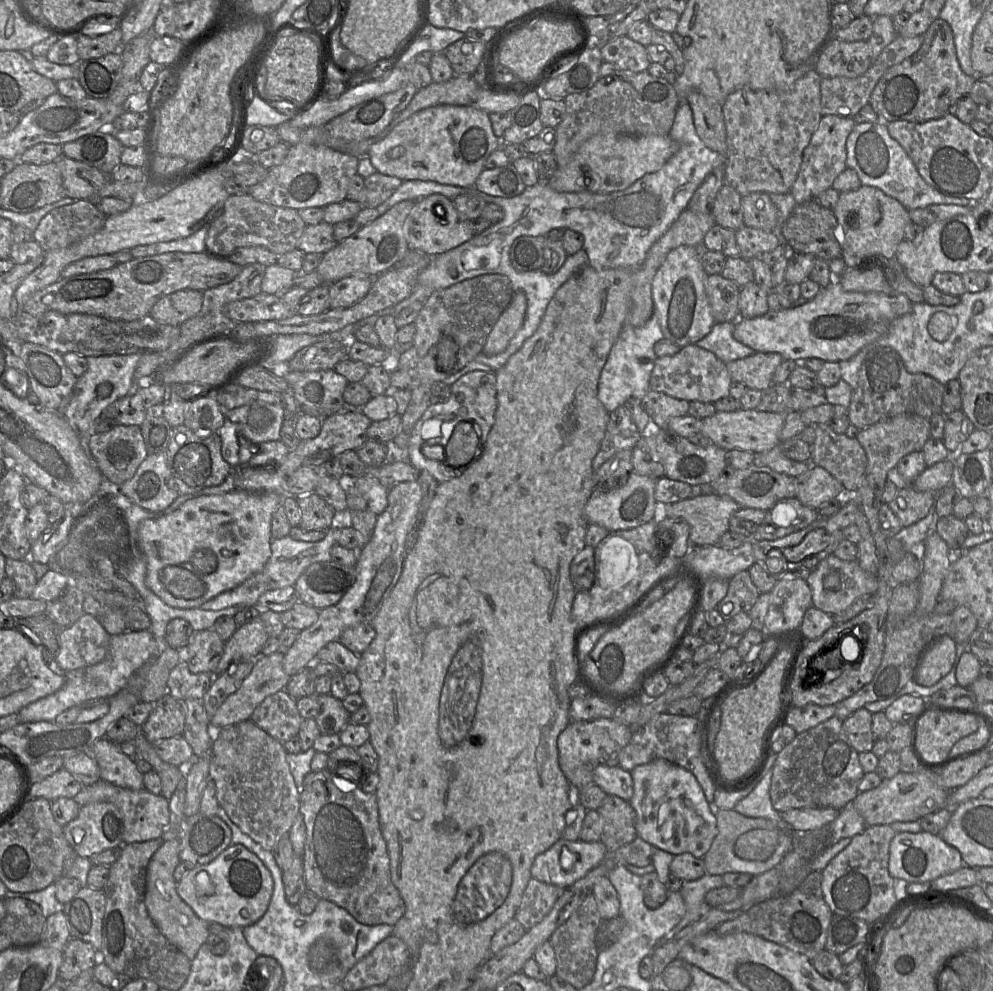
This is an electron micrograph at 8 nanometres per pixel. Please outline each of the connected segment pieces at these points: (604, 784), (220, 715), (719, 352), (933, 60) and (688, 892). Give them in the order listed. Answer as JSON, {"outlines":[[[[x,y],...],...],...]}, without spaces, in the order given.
{"outlines":[[[[598,765],[593,774],[594,783],[600,786],[608,795],[616,795],[625,800],[633,796],[633,779],[631,771],[625,770],[619,765]]],[[[275,652],[271,655],[261,655],[255,660],[254,667],[245,678],[240,688],[231,694],[219,707],[216,713],[210,717],[210,725],[213,730],[249,720],[256,707],[268,696],[284,690],[291,676],[284,671],[284,653]]],[[[735,322],[715,323],[711,331],[695,345],[712,352],[725,364],[756,353],[752,348],[735,340],[734,326]]],[[[937,18],[923,34],[919,50],[887,68],[871,93],[869,105],[884,123],[898,120],[921,123],[948,114],[952,105],[969,94],[975,81],[959,64],[951,26]]],[[[705,874],[699,879],[686,881],[680,890],[686,905],[686,913],[673,932],[680,932],[704,916],[711,908],[705,900],[706,894],[722,886],[724,880],[721,875]]]]}

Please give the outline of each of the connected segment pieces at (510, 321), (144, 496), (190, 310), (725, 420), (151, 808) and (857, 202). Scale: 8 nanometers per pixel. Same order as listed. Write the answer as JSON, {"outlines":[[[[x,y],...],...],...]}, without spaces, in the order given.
{"outlines":[[[[515,292],[510,304],[498,318],[487,337],[482,351],[485,355],[497,355],[506,350],[511,339],[523,325],[526,309],[525,293]]],[[[166,453],[149,454],[120,492],[153,513],[167,509],[179,496],[167,465]]],[[[179,290],[160,298],[152,307],[149,316],[161,324],[179,326],[196,316],[203,303],[201,291]]],[[[757,409],[716,412],[712,416],[702,419],[701,433],[707,436],[713,444],[725,451],[743,450],[759,455],[780,443],[784,415]]],[[[100,779],[92,785],[84,786],[74,799],[79,806],[94,802],[109,802],[114,804],[121,813],[124,843],[143,842],[161,838],[169,827],[169,799],[161,794],[155,795],[145,788],[133,790]]],[[[861,185],[858,189],[839,192],[833,209],[842,233],[842,256],[846,267],[860,267],[871,262],[895,257],[898,244],[904,240],[904,229],[911,222],[908,209],[882,190]]]]}

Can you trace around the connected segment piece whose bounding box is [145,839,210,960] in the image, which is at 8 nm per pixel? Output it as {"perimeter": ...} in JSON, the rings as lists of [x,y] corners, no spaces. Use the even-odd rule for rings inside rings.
{"perimeter":[[[180,839],[167,840],[151,857],[146,870],[145,905],[149,916],[166,939],[186,957],[193,960],[199,948],[207,943],[209,924],[200,919],[178,895],[173,872],[179,864]]]}

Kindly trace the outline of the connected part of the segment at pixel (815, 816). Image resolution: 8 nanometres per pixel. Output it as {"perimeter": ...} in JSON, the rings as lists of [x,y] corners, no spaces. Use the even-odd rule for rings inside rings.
{"perimeter":[[[798,808],[779,813],[794,831],[806,832],[831,823],[839,816],[840,811],[834,808]]]}

